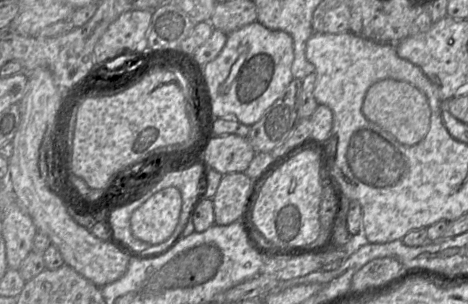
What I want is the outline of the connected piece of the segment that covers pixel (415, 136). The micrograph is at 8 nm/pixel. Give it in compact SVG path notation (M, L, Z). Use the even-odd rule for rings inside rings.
M384 79L374 83L367 91L362 105L363 115L390 133L401 144L412 146L420 142L430 128L431 109L426 95L404 81Z

